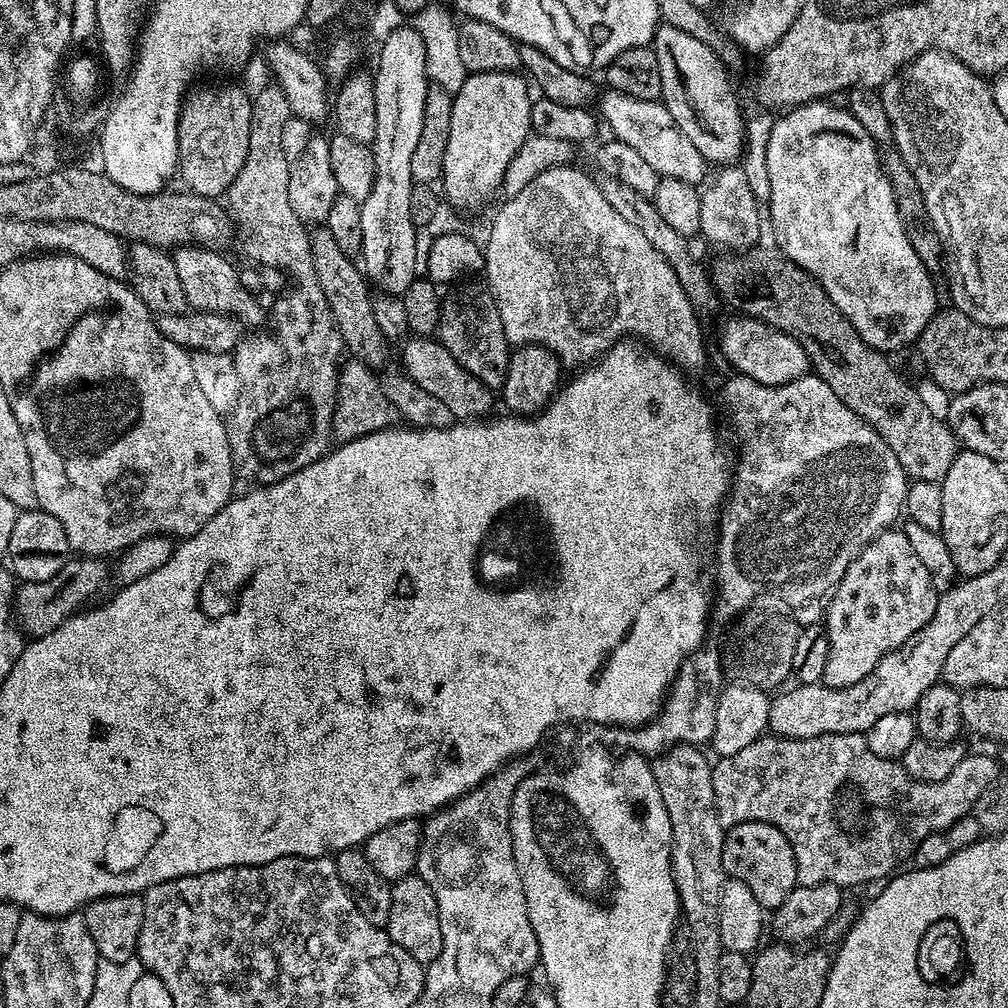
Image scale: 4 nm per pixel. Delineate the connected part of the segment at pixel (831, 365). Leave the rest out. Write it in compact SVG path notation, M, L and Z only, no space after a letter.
M757 246L744 252L720 254L710 264L717 297L737 313L751 316L790 334L806 350L811 371L821 376L842 398L844 405L858 414L894 450L898 462L912 480L939 482L954 466L958 451L955 433L924 405L924 400L892 369L885 353L862 342L850 322L830 302L826 290L805 268L799 268L775 246Z

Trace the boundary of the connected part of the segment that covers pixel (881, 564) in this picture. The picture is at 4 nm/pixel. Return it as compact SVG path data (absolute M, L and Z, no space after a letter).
M885 530L875 536L850 562L846 574L840 579L836 591L832 593L826 613L826 627L830 654L826 658L826 670L823 683L829 688L845 688L854 686L854 682L862 682L866 674L882 662L888 652L894 651L898 646L907 642L914 633L922 630L934 618L938 588L935 588L934 577L928 572L921 559L914 554L914 549L907 542L903 530Z

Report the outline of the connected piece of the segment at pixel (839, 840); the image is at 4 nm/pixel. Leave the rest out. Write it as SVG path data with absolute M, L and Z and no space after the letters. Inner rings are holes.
M859 732L797 740L765 734L738 750L738 754L719 757L711 767L718 822L724 829L757 820L782 830L794 850L799 887L813 888L825 883L838 884L844 890L851 884L866 886L871 880L891 877L904 860L914 856L922 838L946 830L946 826L954 826L958 818L969 815L980 795L1002 776L995 755L965 754L942 782L918 782L906 774L903 763L878 758L878 754L870 750L867 735Z

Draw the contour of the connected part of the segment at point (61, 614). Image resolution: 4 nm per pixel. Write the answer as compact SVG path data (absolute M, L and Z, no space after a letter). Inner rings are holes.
M80 556L69 558L54 574L54 578L46 578L46 582L33 584L21 583L14 592L14 619L25 637L35 638L50 634L50 630L58 630L62 622L75 616L89 603L88 599L110 580L110 564L99 556Z

